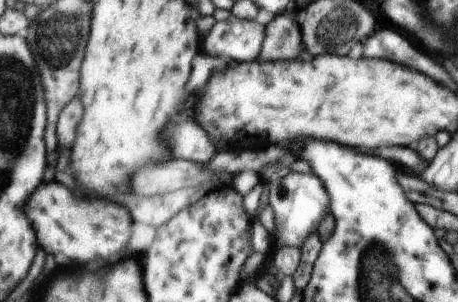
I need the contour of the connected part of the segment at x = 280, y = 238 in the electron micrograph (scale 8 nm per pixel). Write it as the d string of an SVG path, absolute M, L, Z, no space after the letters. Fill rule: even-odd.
M290 172L280 179L272 179L267 183L268 204L274 212L275 230L273 242L278 246L299 247L309 234L318 228L318 222L326 215L330 206L327 206L327 194L313 174L297 174Z

